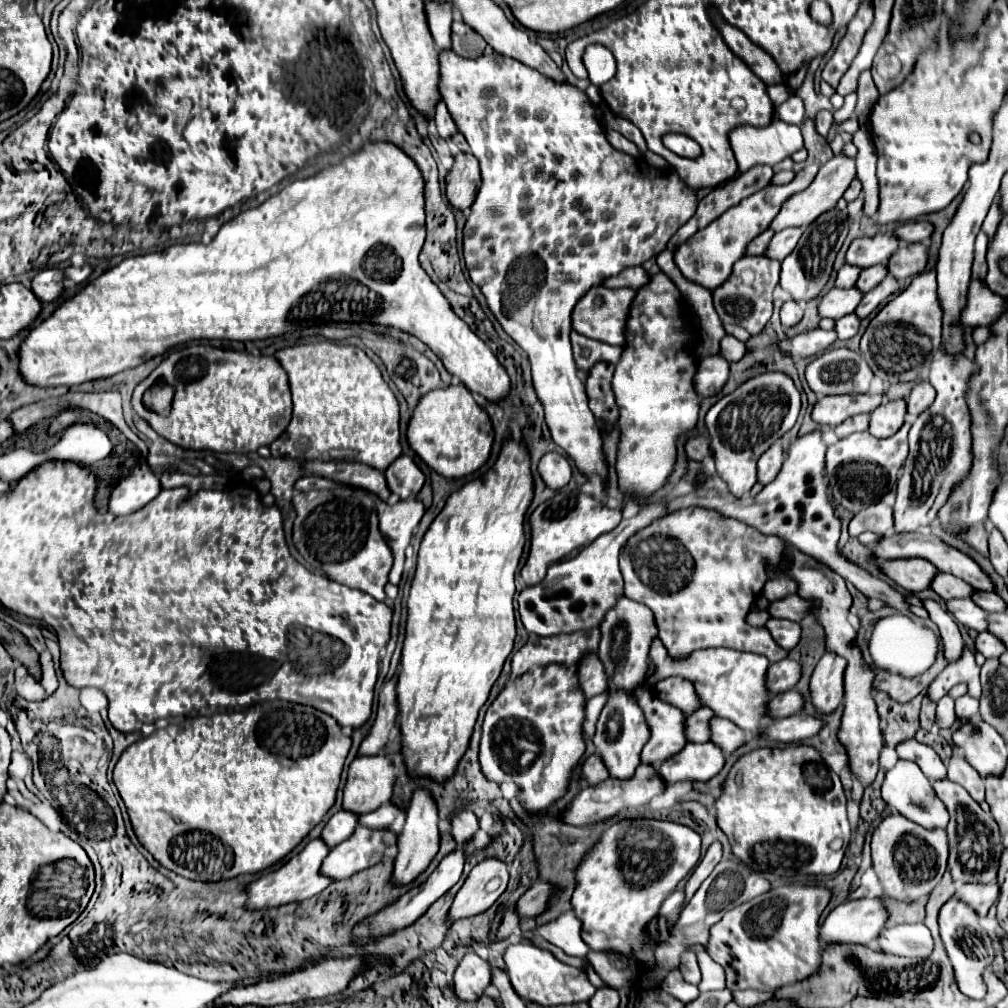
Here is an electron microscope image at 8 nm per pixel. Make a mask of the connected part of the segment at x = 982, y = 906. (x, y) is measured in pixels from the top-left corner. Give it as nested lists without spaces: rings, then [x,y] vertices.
[[[964,884],[956,896],[962,896],[962,900],[966,900],[966,904],[970,904],[980,916],[986,916],[986,912],[990,910],[990,906],[998,900],[1000,888],[996,884]]]

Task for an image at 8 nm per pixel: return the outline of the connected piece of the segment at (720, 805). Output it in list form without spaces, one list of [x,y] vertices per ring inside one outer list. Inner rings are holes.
[[[794,746],[794,748],[760,748],[760,750],[752,750],[750,754],[742,756],[734,768],[730,770],[726,782],[724,782],[724,794],[716,800],[716,810],[718,810],[718,826],[726,832],[726,836],[730,836],[732,842],[732,852],[734,856],[738,856],[746,866],[760,870],[762,874],[776,874],[776,876],[796,876],[796,874],[816,874],[816,864],[818,864],[818,874],[834,874],[840,868],[840,862],[844,858],[846,846],[850,842],[852,836],[852,828],[848,822],[848,812],[846,812],[846,796],[844,796],[844,788],[840,784],[838,776],[832,776],[828,766],[824,764],[822,756],[810,748],[810,746]],[[836,838],[842,838],[844,844],[840,850],[832,850],[832,842]]]

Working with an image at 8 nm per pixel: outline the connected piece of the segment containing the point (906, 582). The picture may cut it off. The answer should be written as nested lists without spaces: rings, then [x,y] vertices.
[[[902,558],[902,560],[886,560],[880,564],[888,578],[892,578],[898,586],[908,592],[928,590],[932,580],[938,576],[938,568],[932,566],[924,558]]]

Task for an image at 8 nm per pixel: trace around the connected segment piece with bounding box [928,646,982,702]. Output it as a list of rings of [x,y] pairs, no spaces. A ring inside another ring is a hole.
[[[964,646],[962,656],[960,656],[958,660],[950,662],[950,664],[946,666],[946,670],[930,684],[930,688],[928,688],[928,698],[930,698],[932,702],[938,702],[942,696],[948,694],[948,690],[950,690],[952,686],[956,686],[956,684],[960,684],[960,682],[966,682],[966,684],[968,684],[968,694],[980,700],[980,696],[982,696],[982,686],[980,686],[978,674],[980,674],[980,666],[974,662],[974,652],[972,652],[968,646]]]

